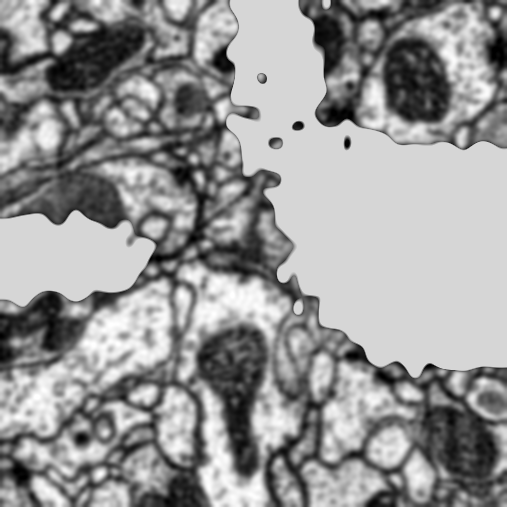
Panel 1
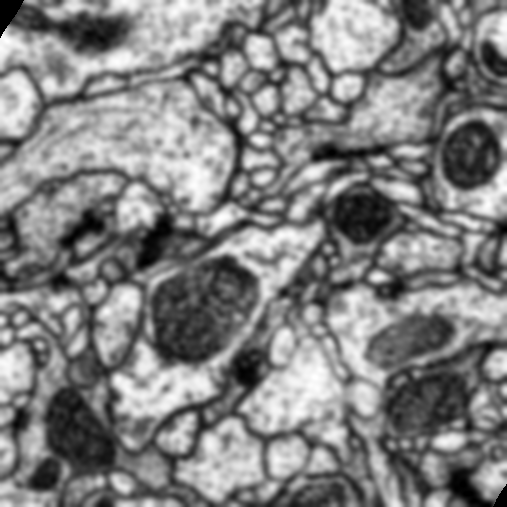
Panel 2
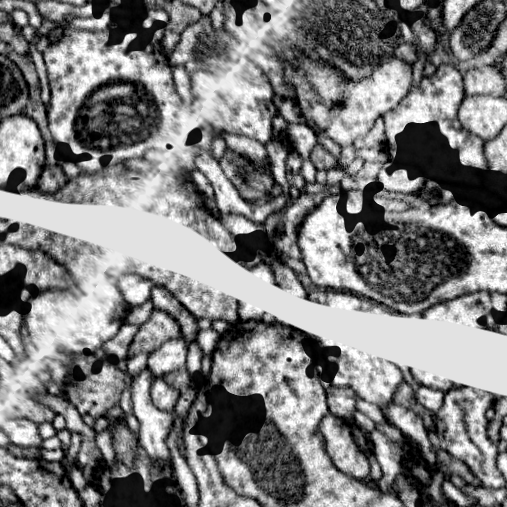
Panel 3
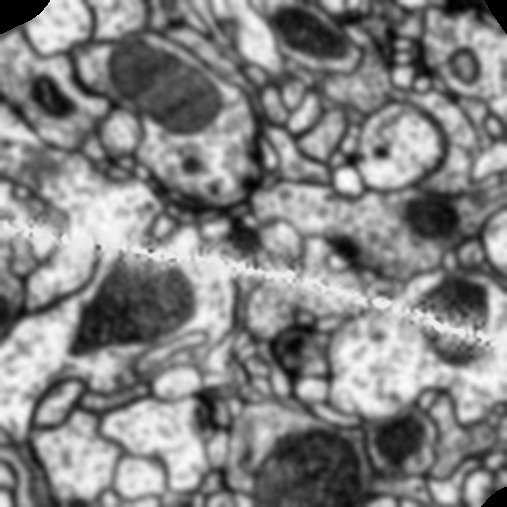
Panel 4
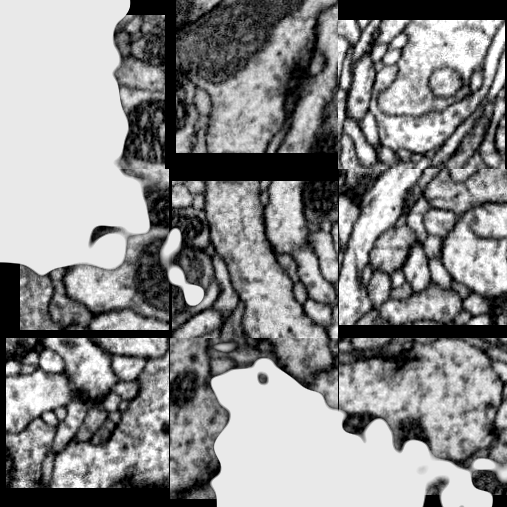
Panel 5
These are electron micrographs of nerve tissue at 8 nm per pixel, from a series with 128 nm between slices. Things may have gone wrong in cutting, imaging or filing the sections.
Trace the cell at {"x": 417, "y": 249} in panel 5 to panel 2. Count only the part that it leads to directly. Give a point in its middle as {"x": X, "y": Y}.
{"x": 257, "y": 48}

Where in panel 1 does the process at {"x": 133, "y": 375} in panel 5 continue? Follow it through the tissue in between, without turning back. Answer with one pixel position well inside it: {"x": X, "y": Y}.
{"x": 146, "y": 395}

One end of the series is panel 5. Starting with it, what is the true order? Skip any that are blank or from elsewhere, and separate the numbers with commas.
5, 2, 3, 4, 1

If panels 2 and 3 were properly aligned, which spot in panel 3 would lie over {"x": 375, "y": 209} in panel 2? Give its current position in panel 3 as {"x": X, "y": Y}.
{"x": 227, "y": 151}

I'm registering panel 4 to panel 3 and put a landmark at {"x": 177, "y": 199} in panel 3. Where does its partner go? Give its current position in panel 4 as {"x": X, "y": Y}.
{"x": 350, "y": 236}

